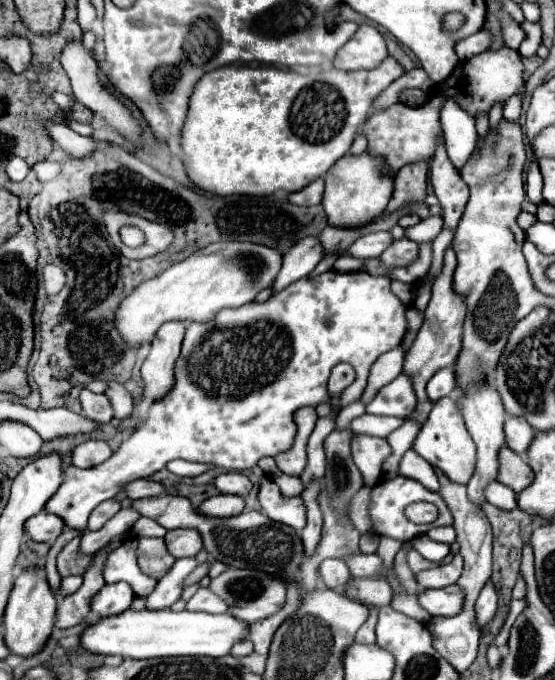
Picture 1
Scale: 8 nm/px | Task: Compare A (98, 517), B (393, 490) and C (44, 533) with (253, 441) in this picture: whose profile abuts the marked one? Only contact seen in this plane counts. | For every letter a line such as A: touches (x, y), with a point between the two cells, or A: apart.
A: touches (93, 510)
B: apart
C: touches (56, 515)

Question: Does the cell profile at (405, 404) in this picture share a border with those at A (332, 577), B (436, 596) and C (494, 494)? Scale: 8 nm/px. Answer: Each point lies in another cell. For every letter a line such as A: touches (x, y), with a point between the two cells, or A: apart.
A: apart
B: apart
C: apart

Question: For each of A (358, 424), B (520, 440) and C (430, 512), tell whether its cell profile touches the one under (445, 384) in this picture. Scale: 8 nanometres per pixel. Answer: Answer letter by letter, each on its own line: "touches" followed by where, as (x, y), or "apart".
A: apart
B: apart
C: apart

